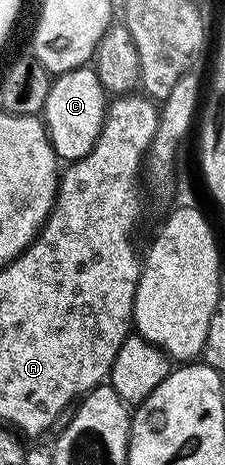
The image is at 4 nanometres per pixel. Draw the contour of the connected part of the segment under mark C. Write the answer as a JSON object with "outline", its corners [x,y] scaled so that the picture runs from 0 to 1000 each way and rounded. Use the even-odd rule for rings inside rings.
{"outline":[[[409,142],[338,144],[222,176],[191,262],[258,344],[364,342],[387,338],[387,329],[404,329],[458,277],[471,228],[476,198]]]}

